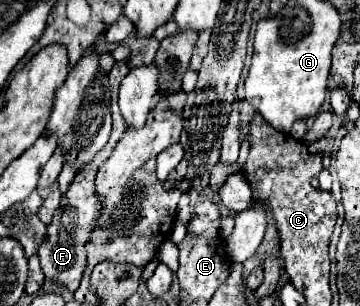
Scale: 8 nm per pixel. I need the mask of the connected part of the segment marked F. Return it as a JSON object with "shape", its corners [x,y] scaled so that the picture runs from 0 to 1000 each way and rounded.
{"shape":[[[322,203],[317,222],[300,235],[300,268],[306,268],[306,301],[311,301],[311,346],[317,346],[317,399],[311,399],[311,444],[300,458],[300,471],[272,497],[267,523],[256,523],[256,536],[244,536],[244,549],[233,549],[233,562],[217,562],[206,575],[206,588],[194,595],[189,621],[172,634],[172,654],[167,654],[167,680],[156,686],[156,706],[144,712],[144,732],[133,732],[133,765],[128,765],[128,784],[111,797],[106,810],[106,837],[111,837],[111,863],[117,863],[117,882],[128,895],[128,908],[139,908],[150,928],[161,935],[183,935],[194,948],[211,948],[222,935],[222,915],[228,915],[228,895],[239,882],[239,797],[256,771],[256,758],[267,752],[267,719],[278,712],[278,693],[283,693],[283,654],[267,627],[267,562],[272,549],[300,523],[300,510],[311,503],[317,477],[328,471],[328,458],[339,451],[344,425],[350,425],[350,405],[333,379],[333,359],[328,359],[328,340],[322,340],[322,307],[328,307],[328,281],[333,281],[333,261],[361,235],[361,216],[356,203]]]}

